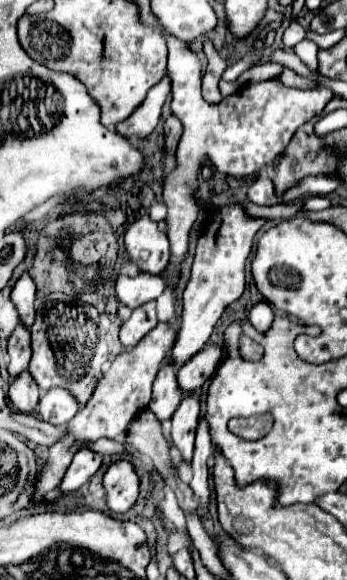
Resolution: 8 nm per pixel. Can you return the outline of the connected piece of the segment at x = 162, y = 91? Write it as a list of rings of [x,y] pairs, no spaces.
[[[165,76],[157,86],[153,86],[147,94],[147,98],[143,100],[143,104],[123,122],[119,122],[115,126],[115,130],[123,136],[123,138],[147,138],[155,126],[159,124],[161,118],[161,108],[163,102],[167,100],[171,88],[169,88],[169,76]]]

